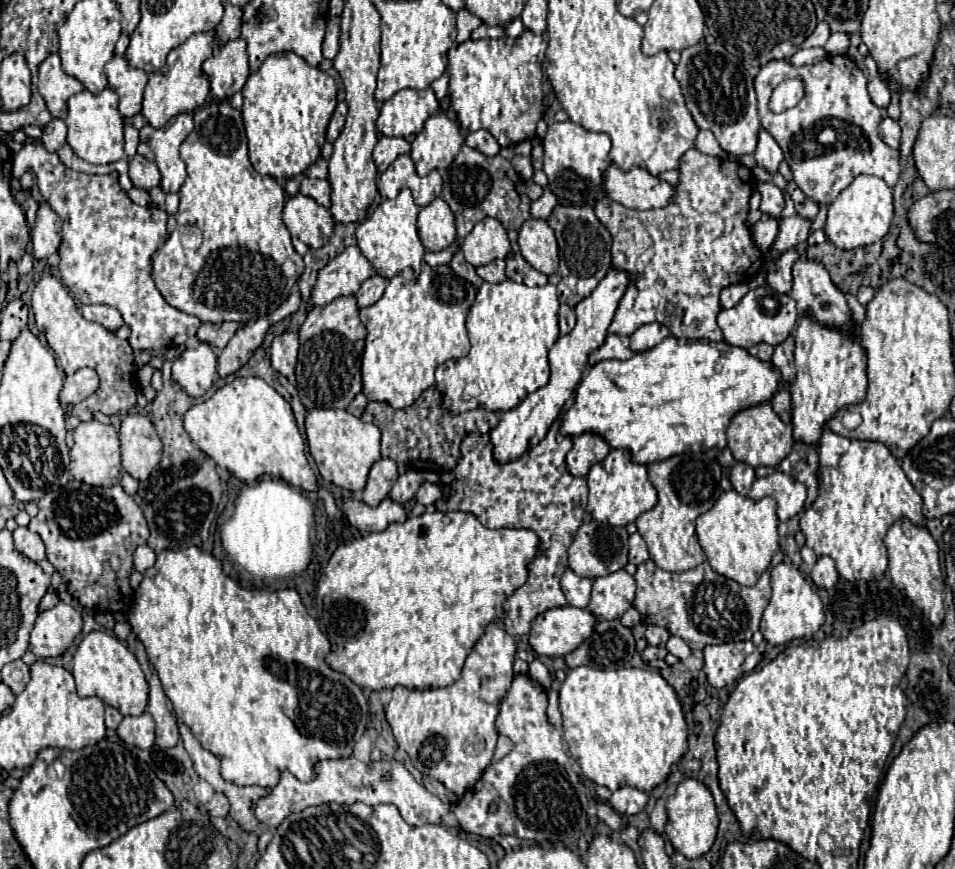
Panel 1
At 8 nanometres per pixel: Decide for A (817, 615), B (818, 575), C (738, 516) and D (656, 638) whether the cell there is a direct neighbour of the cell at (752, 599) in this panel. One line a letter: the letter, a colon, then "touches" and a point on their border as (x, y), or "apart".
A: touches (771, 590)
B: apart
C: touches (735, 580)
D: touches (660, 626)

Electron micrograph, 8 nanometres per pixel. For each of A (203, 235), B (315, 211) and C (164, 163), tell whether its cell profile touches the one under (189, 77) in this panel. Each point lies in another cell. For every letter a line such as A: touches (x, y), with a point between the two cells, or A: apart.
A: touches (201, 105)
B: apart
C: touches (169, 119)

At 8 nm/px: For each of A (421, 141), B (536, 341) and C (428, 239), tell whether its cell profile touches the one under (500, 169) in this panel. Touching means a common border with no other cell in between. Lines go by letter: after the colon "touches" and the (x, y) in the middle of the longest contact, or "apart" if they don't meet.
A: touches (454, 158)
B: apart
C: touches (452, 213)

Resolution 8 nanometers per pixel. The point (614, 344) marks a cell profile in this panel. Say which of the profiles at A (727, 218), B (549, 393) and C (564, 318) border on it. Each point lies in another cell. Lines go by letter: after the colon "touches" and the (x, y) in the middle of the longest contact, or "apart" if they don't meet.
A: touches (619, 334)
B: touches (596, 348)
C: apart

